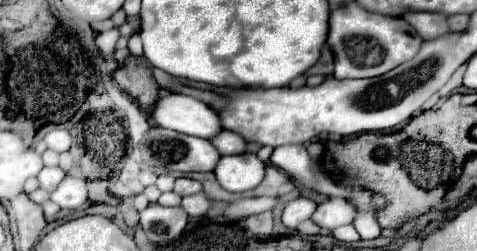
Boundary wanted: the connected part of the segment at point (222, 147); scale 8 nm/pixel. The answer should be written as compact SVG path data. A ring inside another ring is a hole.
M230 130L218 132L210 142L222 156L224 154L244 154L246 152L244 138L240 134L236 134L236 132L230 132Z

